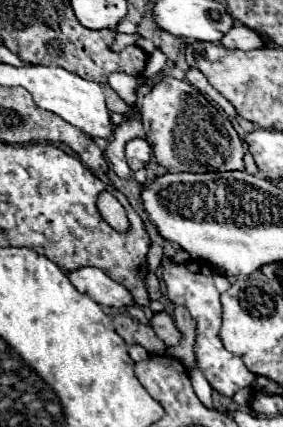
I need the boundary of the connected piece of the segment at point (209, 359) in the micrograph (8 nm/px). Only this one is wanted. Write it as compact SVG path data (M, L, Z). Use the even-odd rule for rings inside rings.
M164 257L162 259L162 279L166 283L166 297L174 305L184 305L188 309L188 313L192 315L192 319L196 321L196 345L194 345L196 367L204 373L204 377L212 385L212 389L226 397L232 397L238 389L250 387L252 381L256 379L256 375L248 371L248 367L244 365L244 361L238 355L226 351L226 347L222 345L222 341L218 337L220 313L222 313L220 293L230 289L230 281L226 279L226 275L218 273L214 267L210 267L210 263L190 261L186 265L178 265L170 257Z

